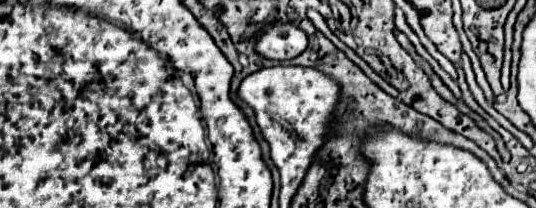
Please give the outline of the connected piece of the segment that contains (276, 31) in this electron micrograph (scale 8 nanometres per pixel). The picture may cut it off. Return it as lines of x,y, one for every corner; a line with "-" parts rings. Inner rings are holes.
294,24
274,26
256,42
256,50
270,60
292,60
304,52
308,44
306,34

